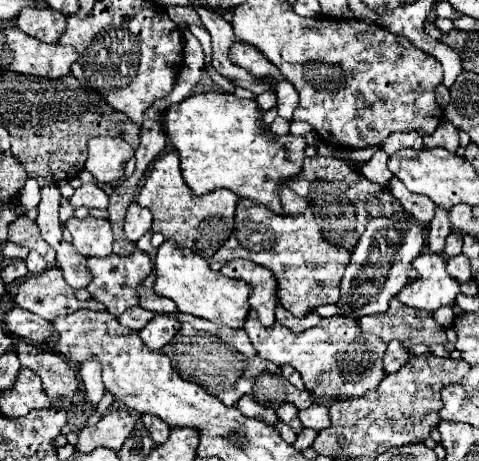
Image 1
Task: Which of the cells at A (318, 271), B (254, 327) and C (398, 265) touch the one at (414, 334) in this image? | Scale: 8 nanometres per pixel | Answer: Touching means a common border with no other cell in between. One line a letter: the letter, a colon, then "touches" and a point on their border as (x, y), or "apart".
A: apart
B: touches (370, 333)
C: touches (379, 313)

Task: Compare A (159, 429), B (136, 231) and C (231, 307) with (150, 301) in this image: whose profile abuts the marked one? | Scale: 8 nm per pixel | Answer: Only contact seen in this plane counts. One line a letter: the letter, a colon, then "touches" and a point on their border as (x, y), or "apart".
A: apart
B: apart
C: touches (162, 295)

